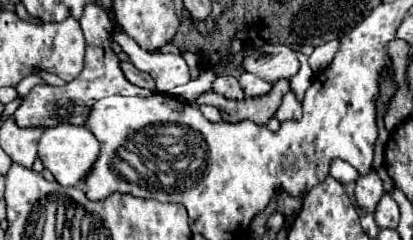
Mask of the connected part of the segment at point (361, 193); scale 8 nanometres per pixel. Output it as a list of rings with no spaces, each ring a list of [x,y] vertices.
[[[375,171],[363,175],[357,181],[355,203],[357,203],[359,209],[373,213],[373,207],[377,207],[381,195],[385,195],[385,191],[383,191],[383,183],[381,183],[381,179],[379,179],[379,175]]]

